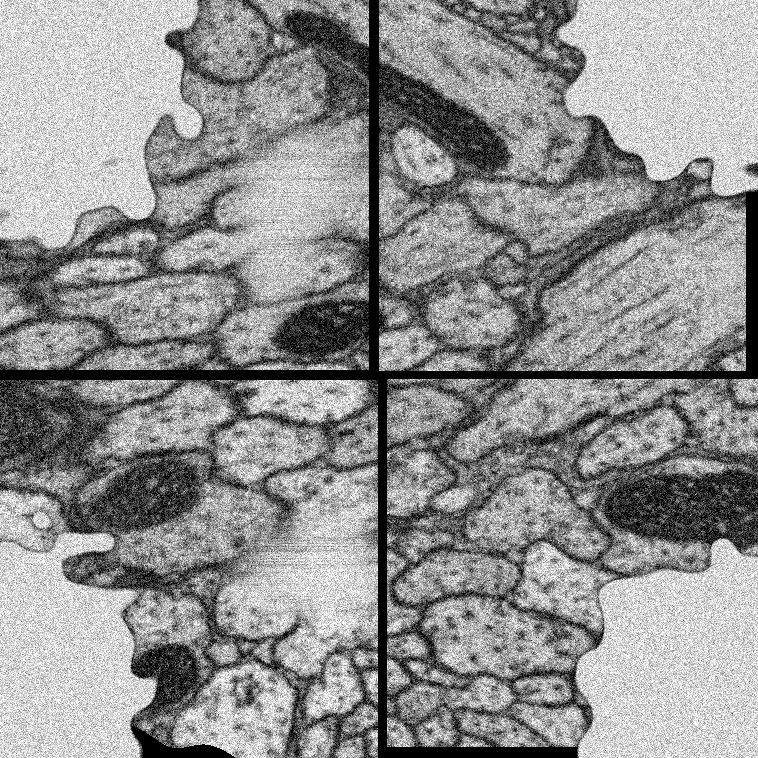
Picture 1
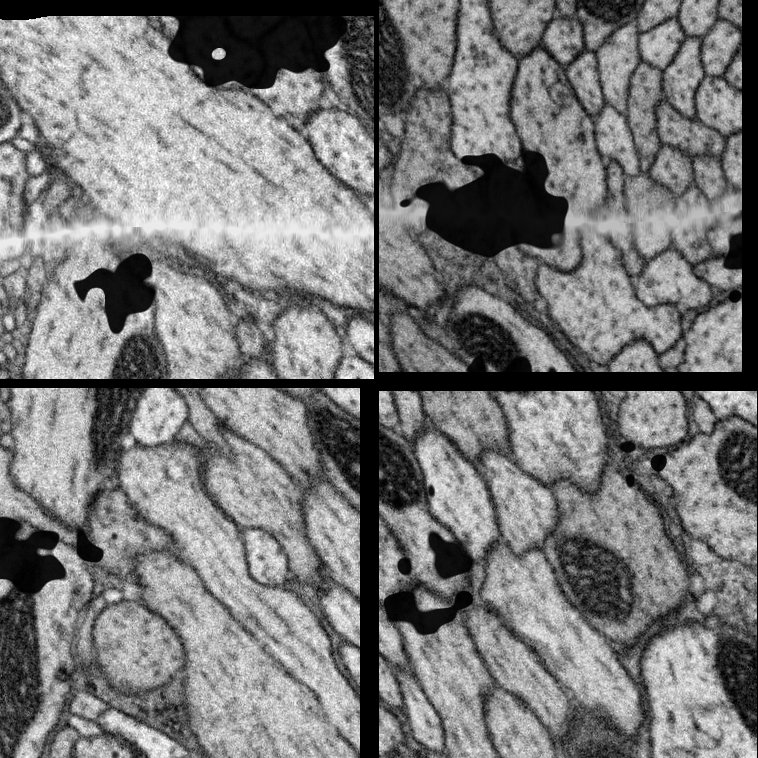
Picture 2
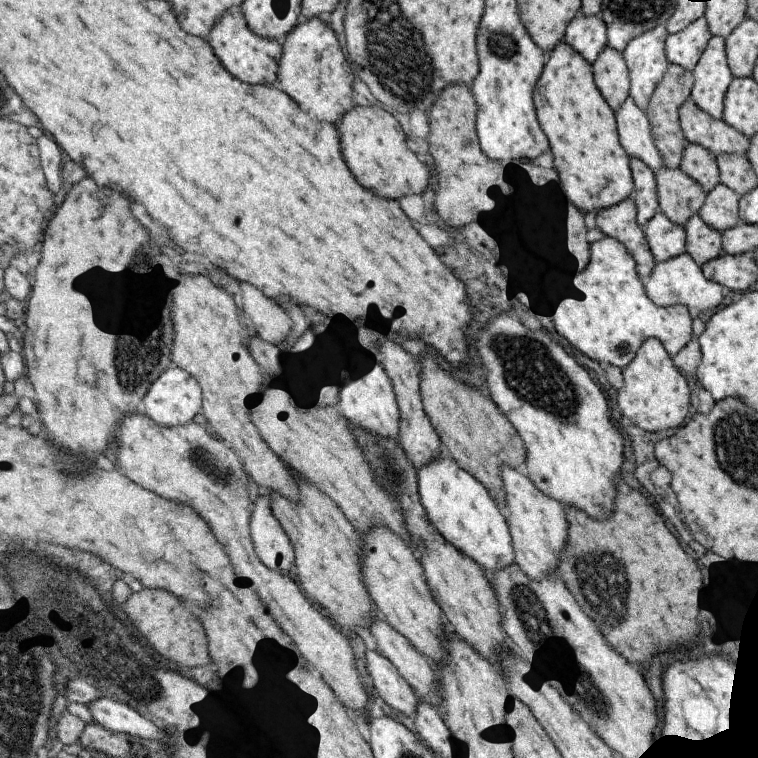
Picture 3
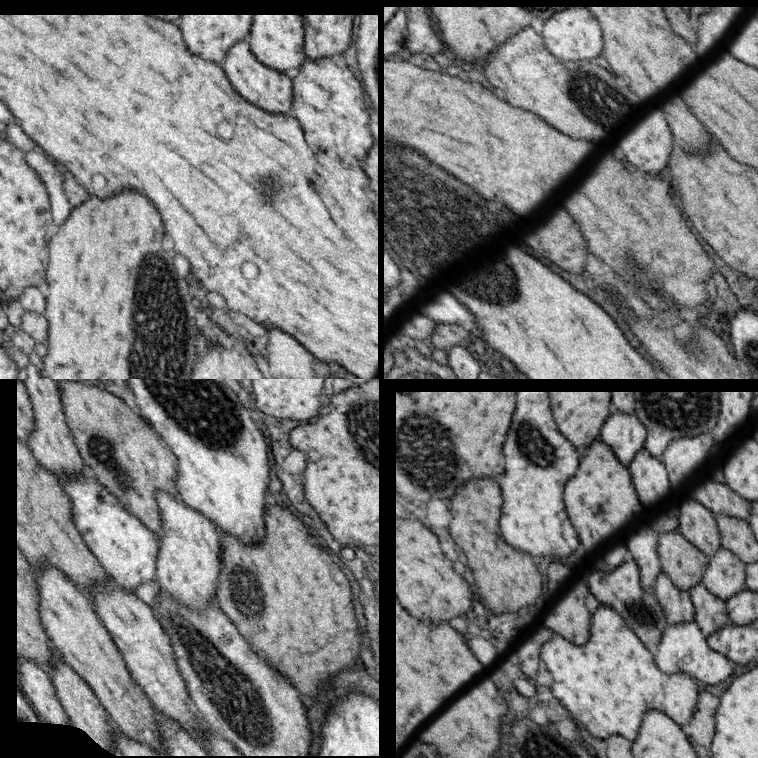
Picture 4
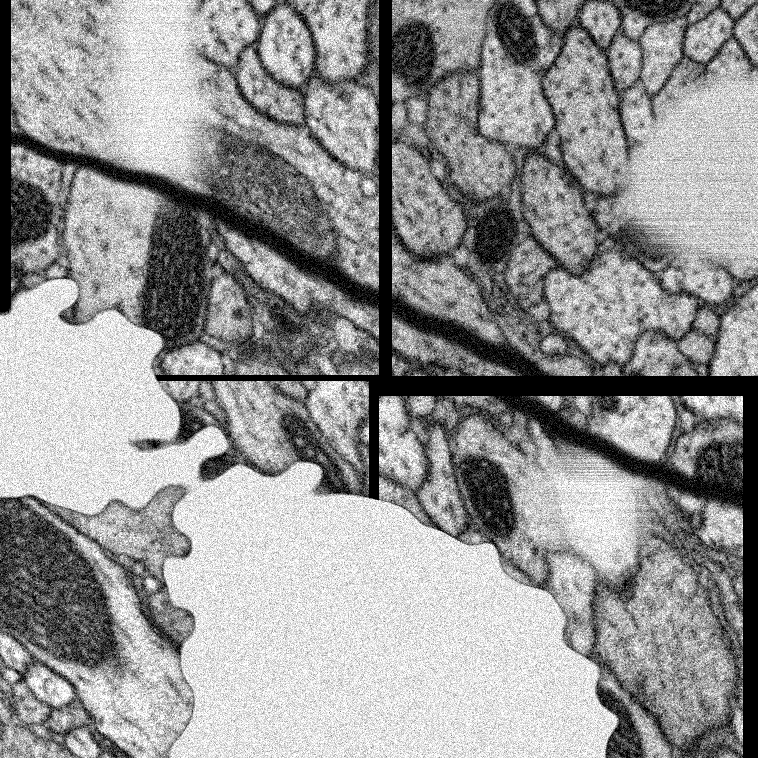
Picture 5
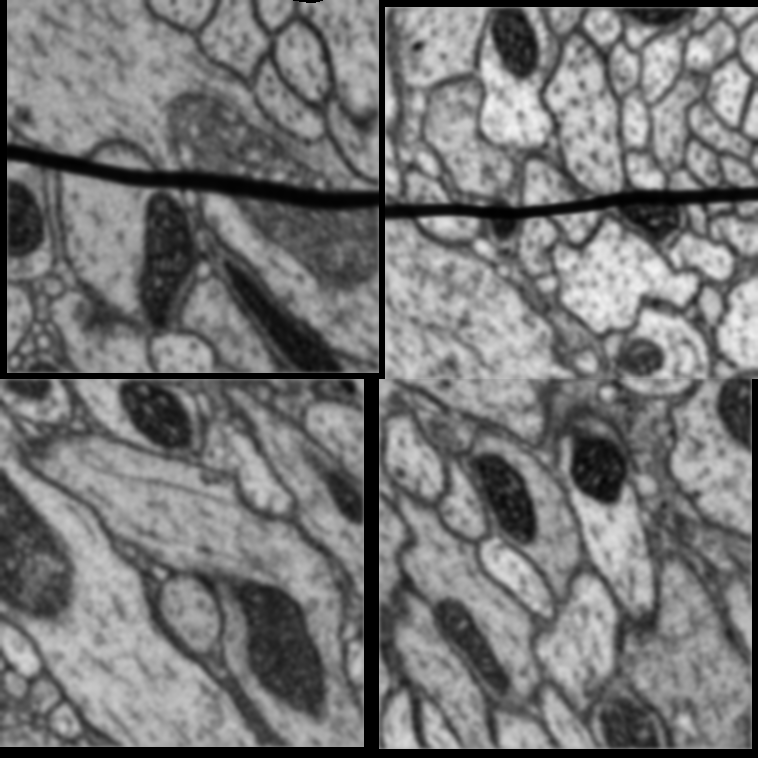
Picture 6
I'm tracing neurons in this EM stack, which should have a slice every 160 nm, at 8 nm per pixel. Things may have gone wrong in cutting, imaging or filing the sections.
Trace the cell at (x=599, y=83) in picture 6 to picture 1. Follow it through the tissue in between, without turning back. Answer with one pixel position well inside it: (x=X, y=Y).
(x=470, y=635)

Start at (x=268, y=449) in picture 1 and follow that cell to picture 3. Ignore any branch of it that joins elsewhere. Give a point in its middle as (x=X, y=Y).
(x=536, y=527)

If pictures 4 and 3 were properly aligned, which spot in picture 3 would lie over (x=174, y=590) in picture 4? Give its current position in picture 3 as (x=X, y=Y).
(x=541, y=598)

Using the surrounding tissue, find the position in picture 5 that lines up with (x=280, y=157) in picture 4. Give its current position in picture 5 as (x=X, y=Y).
(x=277, y=157)

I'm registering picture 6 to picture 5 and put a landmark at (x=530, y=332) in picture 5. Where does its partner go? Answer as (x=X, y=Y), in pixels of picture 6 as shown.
(x=533, y=309)

